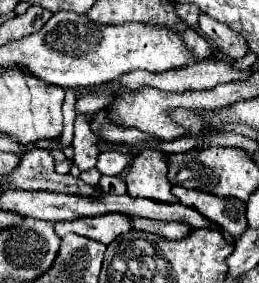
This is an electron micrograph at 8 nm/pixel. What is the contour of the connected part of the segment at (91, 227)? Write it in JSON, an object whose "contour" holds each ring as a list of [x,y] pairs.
{"contour":[[[101,214],[101,216],[87,216],[87,218],[75,218],[75,220],[63,220],[55,222],[57,236],[65,236],[69,232],[81,234],[85,238],[111,244],[113,238],[117,238],[123,232],[129,232],[129,220],[123,214]]]}

